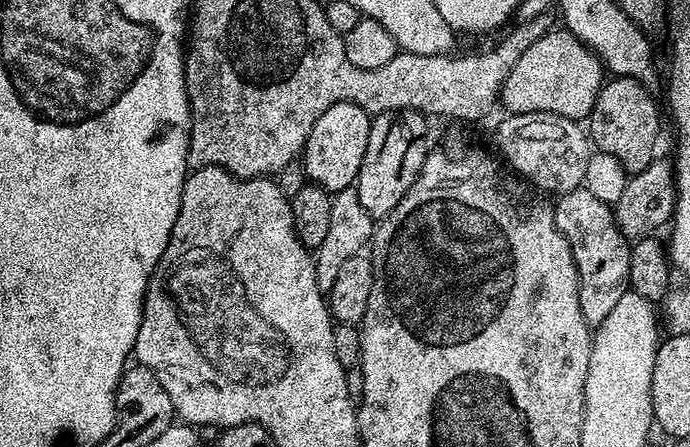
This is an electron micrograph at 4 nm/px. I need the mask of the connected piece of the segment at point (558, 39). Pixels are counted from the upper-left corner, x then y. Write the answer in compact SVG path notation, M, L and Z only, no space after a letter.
M553 30L518 58L518 66L510 70L498 100L512 114L547 114L580 122L591 114L605 83L606 69L601 59L571 32Z

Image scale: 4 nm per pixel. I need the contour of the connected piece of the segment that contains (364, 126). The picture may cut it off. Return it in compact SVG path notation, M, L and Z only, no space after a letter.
M342 102L330 106L330 110L318 118L310 138L304 144L302 161L304 172L308 175L305 177L333 194L353 187L360 175L362 158L366 158L366 142L370 142L371 125L369 113L361 110L357 104Z

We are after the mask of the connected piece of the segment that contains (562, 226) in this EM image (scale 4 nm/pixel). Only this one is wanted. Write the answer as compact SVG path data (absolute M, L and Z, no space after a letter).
M587 186L565 192L555 201L554 207L554 222L558 230L562 230L566 242L570 242L580 275L582 312L588 325L599 326L622 299L622 294L629 291L632 244L616 225L613 205L594 198Z

